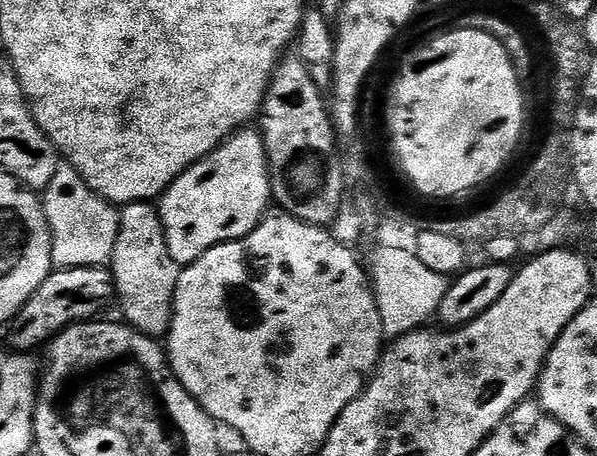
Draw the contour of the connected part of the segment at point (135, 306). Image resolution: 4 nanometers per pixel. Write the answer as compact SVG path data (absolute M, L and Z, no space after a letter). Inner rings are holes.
M138 201L122 206L119 213L119 234L109 262L115 276L117 301L123 304L122 316L147 337L162 338L171 327L171 311L175 308L175 288L181 267L169 255L163 220L154 204Z

